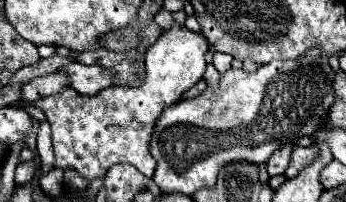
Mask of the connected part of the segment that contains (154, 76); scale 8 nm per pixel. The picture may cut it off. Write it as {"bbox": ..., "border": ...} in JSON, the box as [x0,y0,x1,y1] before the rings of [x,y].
{"bbox":[28,25,209,183],"border":[[[175,25],[147,49],[147,79],[141,87],[107,87],[91,97],[65,87],[39,103],[28,103],[43,109],[47,121],[51,123],[55,167],[63,171],[75,169],[89,183],[93,179],[101,179],[107,169],[117,163],[129,163],[145,177],[153,177],[157,161],[149,151],[149,141],[155,123],[165,107],[177,103],[181,95],[203,77],[207,51],[209,47],[203,35]]]}

